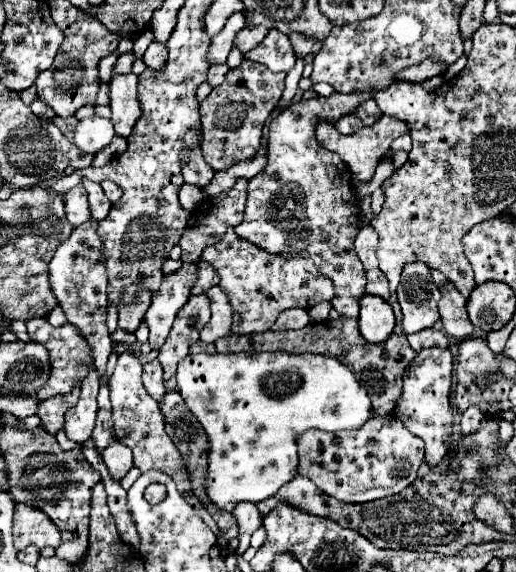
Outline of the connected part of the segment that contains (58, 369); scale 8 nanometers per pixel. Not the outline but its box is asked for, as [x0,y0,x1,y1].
[27,317,93,399]

